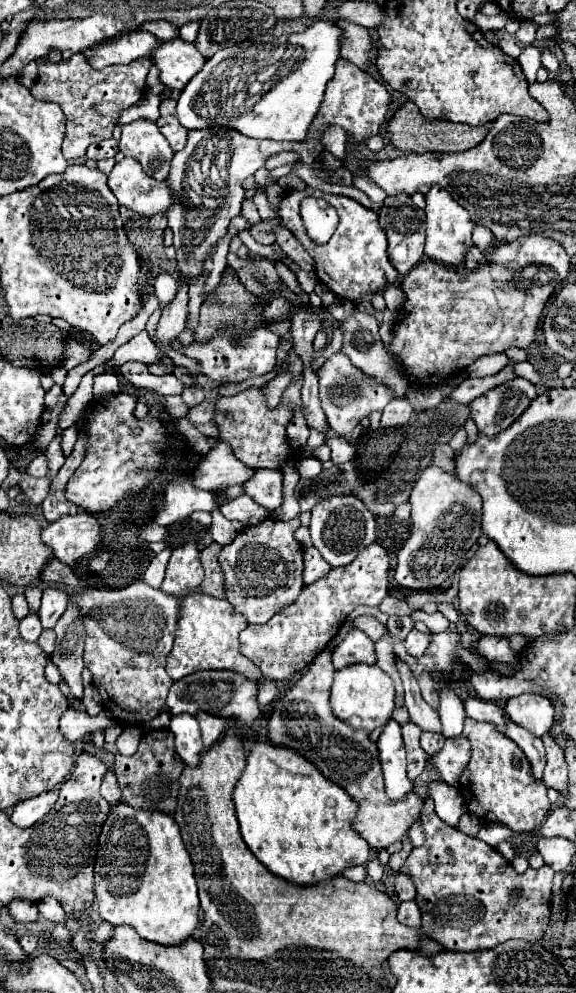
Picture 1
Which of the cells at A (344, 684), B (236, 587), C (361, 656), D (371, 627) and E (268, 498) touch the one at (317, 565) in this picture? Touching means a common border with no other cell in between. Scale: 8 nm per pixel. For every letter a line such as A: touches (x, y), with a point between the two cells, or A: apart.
A: apart
B: touches (302, 567)
C: apart
D: apart
E: apart

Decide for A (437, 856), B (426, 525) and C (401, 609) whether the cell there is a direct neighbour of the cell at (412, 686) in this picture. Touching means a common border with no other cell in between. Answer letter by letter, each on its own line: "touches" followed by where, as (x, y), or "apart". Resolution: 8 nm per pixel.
A: apart
B: apart
C: apart

